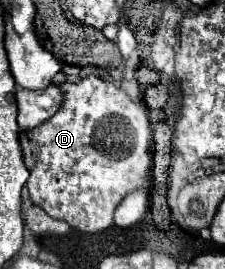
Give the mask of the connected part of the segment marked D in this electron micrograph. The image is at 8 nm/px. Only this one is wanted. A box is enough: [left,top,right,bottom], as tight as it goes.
[20,75,152,233]

